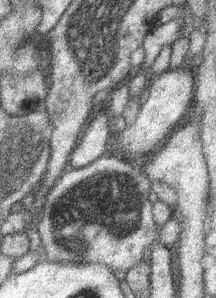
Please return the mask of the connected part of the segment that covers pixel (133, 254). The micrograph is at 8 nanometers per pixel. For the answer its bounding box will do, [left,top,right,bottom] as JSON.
[39,155,159,273]

